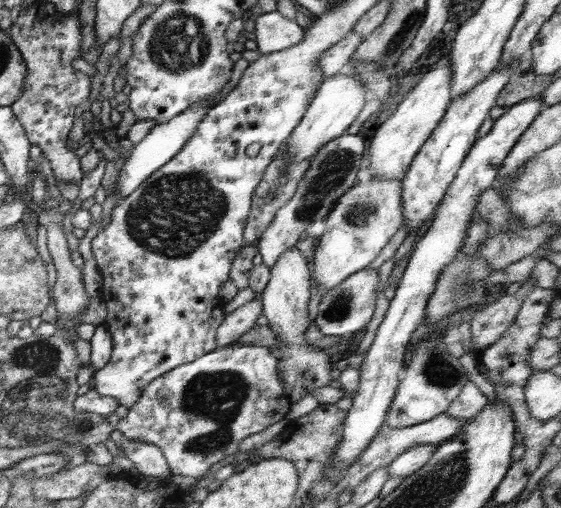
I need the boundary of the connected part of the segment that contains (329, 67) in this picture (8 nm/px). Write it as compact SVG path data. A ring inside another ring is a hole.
M351 31L349 35L343 39L336 46L328 49L325 55L319 61L320 67L323 67L325 76L332 76L335 74L349 74L350 57L353 56L357 47L363 43L359 36L354 35Z

